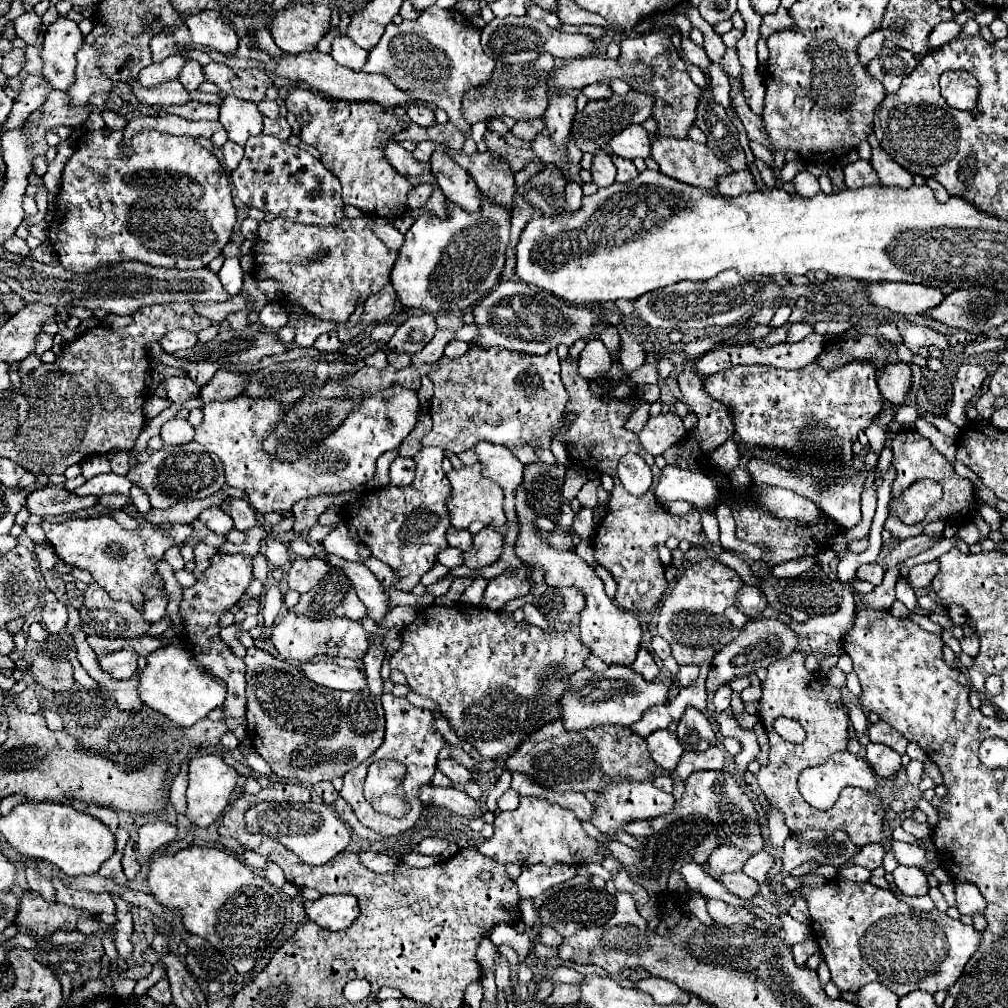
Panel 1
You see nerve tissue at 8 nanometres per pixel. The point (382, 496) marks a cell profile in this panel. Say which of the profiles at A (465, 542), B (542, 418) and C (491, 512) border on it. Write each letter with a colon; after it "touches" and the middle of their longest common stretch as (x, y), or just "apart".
A: touches (446, 536)
B: touches (435, 446)
C: touches (447, 499)

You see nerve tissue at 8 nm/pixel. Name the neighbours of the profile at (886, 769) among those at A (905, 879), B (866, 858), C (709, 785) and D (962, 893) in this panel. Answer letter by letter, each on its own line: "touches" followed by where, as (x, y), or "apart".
A: apart
B: apart
C: apart
D: apart

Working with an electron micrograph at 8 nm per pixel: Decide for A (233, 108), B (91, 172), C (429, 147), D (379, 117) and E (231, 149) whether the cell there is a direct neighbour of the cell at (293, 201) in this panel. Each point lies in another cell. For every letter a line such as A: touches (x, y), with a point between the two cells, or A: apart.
A: touches (251, 136)
B: touches (230, 181)
C: apart
D: touches (335, 176)
E: touches (240, 160)

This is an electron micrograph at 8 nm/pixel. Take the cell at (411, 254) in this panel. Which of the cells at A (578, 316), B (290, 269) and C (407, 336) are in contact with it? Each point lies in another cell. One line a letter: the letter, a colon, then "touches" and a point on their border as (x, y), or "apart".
A: touches (489, 292)
B: touches (393, 266)
C: touches (424, 312)

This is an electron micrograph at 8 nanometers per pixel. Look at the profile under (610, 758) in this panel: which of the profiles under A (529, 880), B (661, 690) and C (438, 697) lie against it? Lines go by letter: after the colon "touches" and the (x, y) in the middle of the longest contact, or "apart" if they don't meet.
A: apart
B: touches (589, 728)
C: touches (531, 733)

